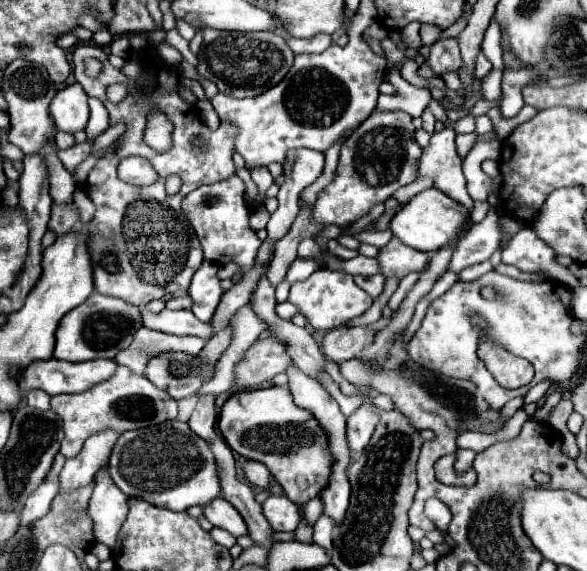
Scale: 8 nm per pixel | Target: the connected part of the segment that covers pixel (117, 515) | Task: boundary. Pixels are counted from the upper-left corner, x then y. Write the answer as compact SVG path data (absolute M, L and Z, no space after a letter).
M99 469L95 475L93 495L85 509L85 513L95 523L95 539L113 549L121 525L125 523L127 511L127 497L115 487L107 469Z

